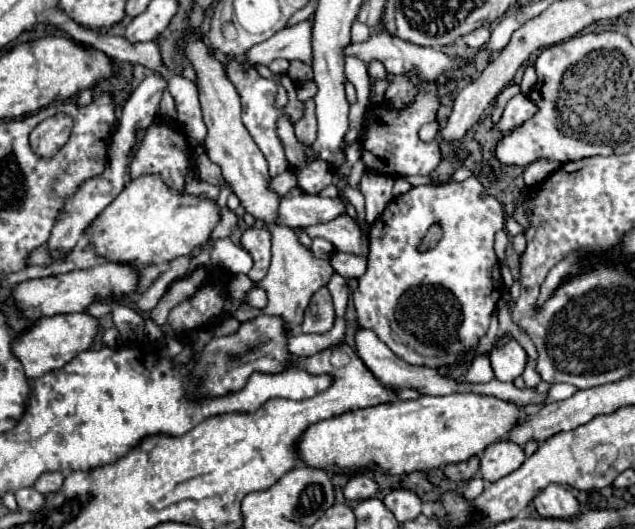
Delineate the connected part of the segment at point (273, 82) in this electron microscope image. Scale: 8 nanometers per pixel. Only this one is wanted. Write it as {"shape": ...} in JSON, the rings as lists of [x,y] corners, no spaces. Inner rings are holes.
{"shape":[[[230,59],[228,61],[228,77],[230,81],[234,83],[234,87],[238,89],[238,93],[242,95],[242,113],[244,113],[244,127],[250,131],[250,135],[254,137],[254,141],[258,143],[260,151],[264,151],[264,157],[268,161],[268,169],[270,169],[270,177],[276,177],[284,171],[290,169],[290,163],[286,159],[286,153],[284,153],[284,145],[278,137],[278,131],[276,131],[276,125],[278,125],[278,119],[280,117],[288,117],[292,123],[300,121],[306,113],[304,109],[304,103],[298,99],[296,95],[296,83],[284,73],[284,75],[274,75],[274,79],[266,79],[262,75],[258,75],[258,71],[242,61],[236,61],[236,59]],[[278,87],[284,87],[288,91],[288,105],[278,111],[274,107],[274,99],[276,99],[276,91]]]}

